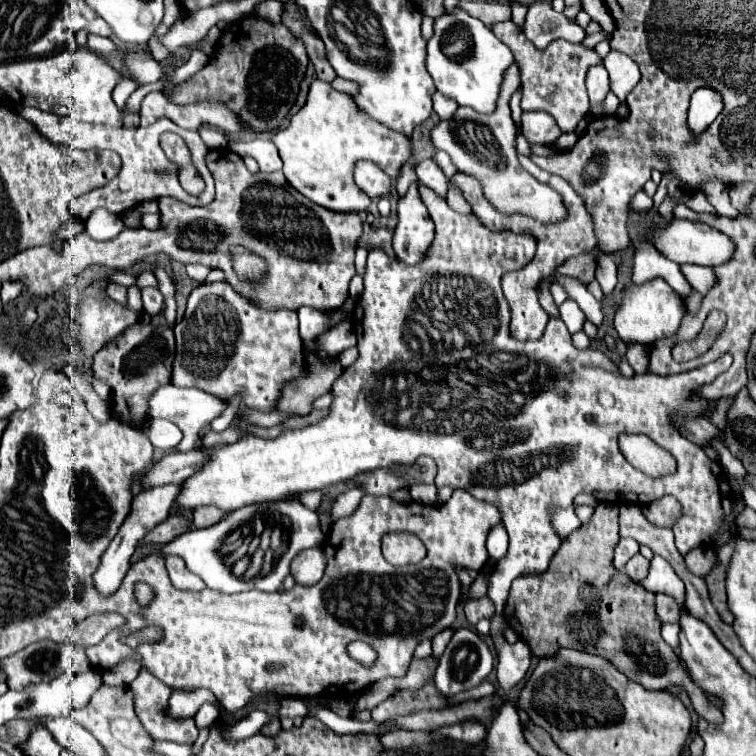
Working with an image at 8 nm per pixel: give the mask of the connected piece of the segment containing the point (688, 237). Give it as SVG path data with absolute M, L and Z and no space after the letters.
M672 221L666 229L654 231L654 247L672 259L678 265L706 265L706 267L718 267L722 263L728 263L736 251L734 241L726 237L726 233L704 225L704 223L694 223L694 221Z

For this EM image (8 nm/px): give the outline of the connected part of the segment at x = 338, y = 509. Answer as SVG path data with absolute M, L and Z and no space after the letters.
M358 487L340 493L340 495L336 497L336 503L332 505L332 521L340 519L342 515L350 515L350 513L358 507L358 503L362 501L364 495L366 495L366 493L364 493L362 489L358 489Z

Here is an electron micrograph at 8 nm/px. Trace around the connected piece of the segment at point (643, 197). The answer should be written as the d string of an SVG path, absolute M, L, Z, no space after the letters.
M638 191L638 193L634 195L634 199L632 199L632 207L634 207L636 211L648 211L648 209L652 207L652 199L650 199L644 191Z

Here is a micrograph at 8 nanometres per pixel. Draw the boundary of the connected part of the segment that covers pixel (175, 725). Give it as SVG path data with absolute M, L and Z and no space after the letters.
M142 669L130 683L130 689L134 695L134 711L152 739L170 739L176 743L196 741L198 727L194 723L194 717L174 719L166 713L166 701L172 693L166 683L150 675L150 671Z

